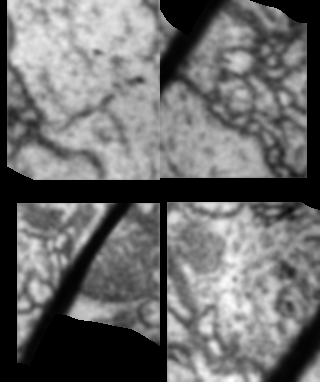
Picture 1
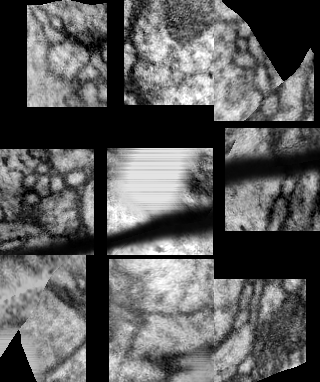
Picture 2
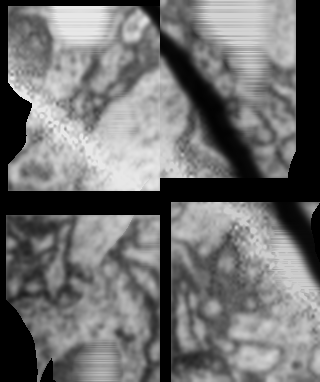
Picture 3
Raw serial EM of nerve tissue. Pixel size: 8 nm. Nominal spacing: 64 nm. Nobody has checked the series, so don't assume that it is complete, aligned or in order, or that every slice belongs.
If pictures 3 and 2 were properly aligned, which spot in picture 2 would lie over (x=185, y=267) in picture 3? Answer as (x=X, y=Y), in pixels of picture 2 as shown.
(x=111, y=152)

